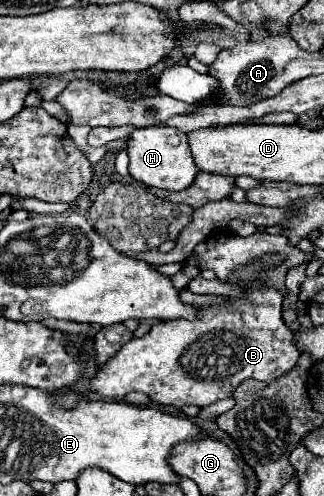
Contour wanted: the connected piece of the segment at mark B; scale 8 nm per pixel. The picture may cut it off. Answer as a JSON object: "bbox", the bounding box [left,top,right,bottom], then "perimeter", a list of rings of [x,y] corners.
{"bbox":[49,288,299,410],"perimeter":[[[247,288],[247,298],[233,298],[231,304],[205,306],[195,320],[157,322],[143,338],[133,338],[111,356],[89,380],[87,392],[63,388],[49,392],[53,404],[69,410],[79,400],[97,394],[101,398],[123,398],[129,392],[145,392],[151,402],[175,408],[205,408],[217,400],[231,398],[235,388],[247,380],[275,380],[295,366],[299,350],[281,316],[283,296],[273,288]]]}

